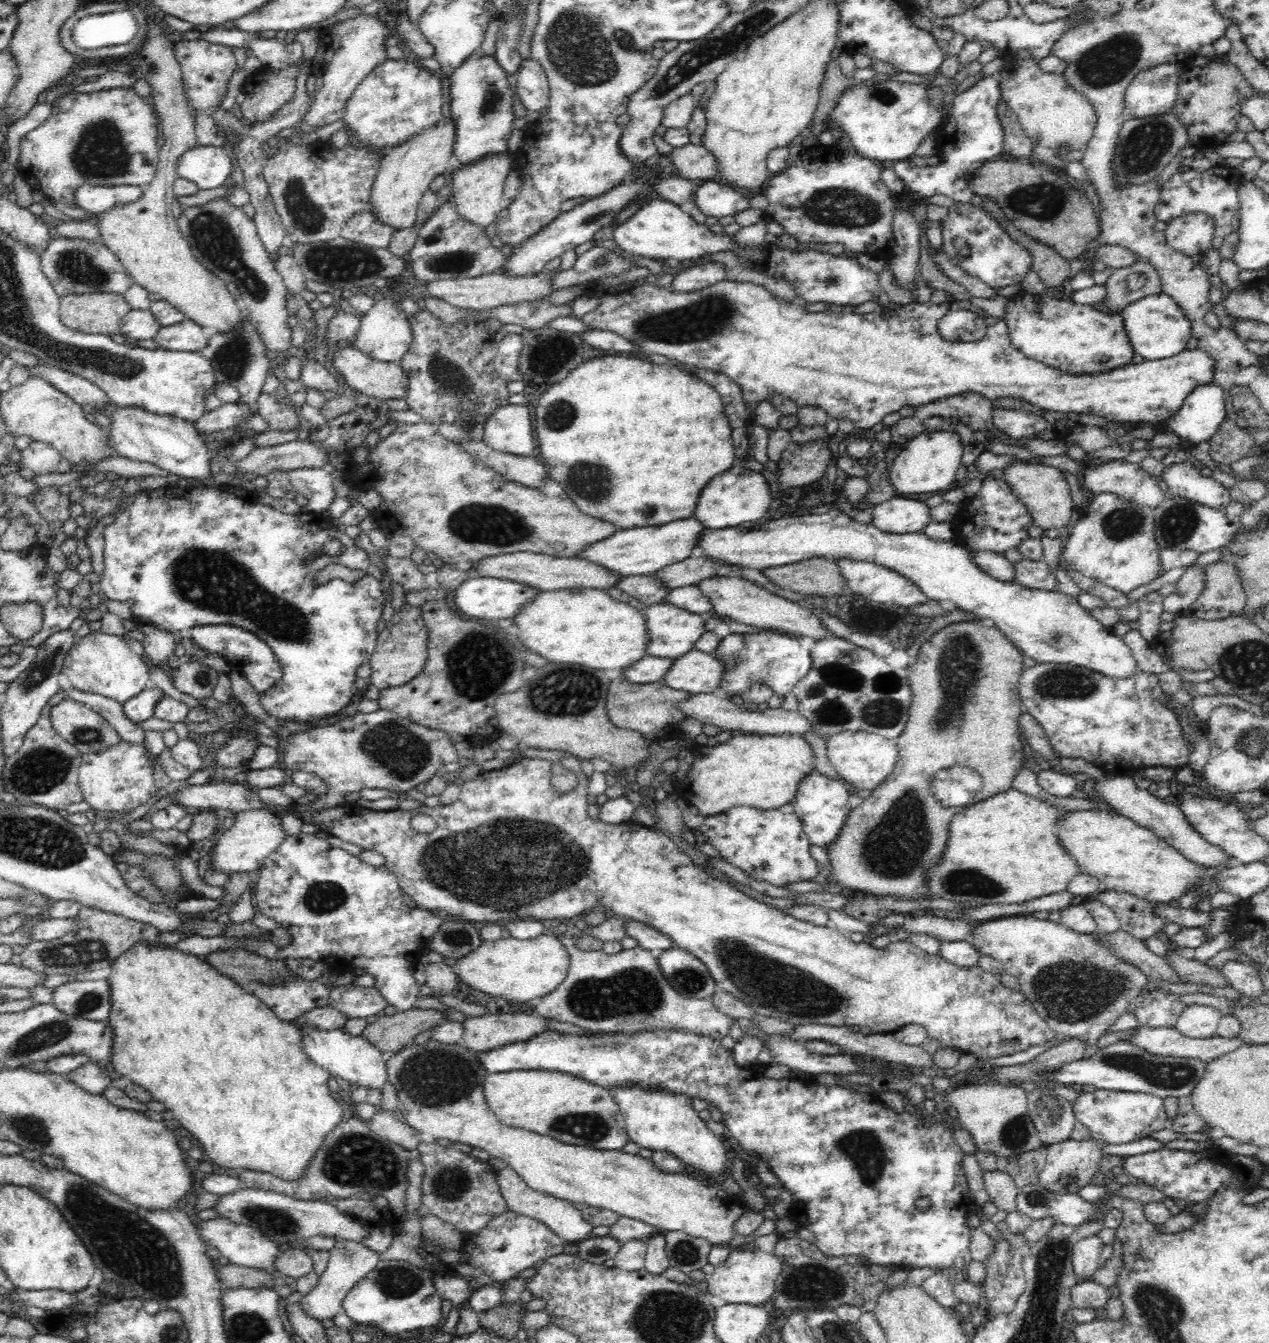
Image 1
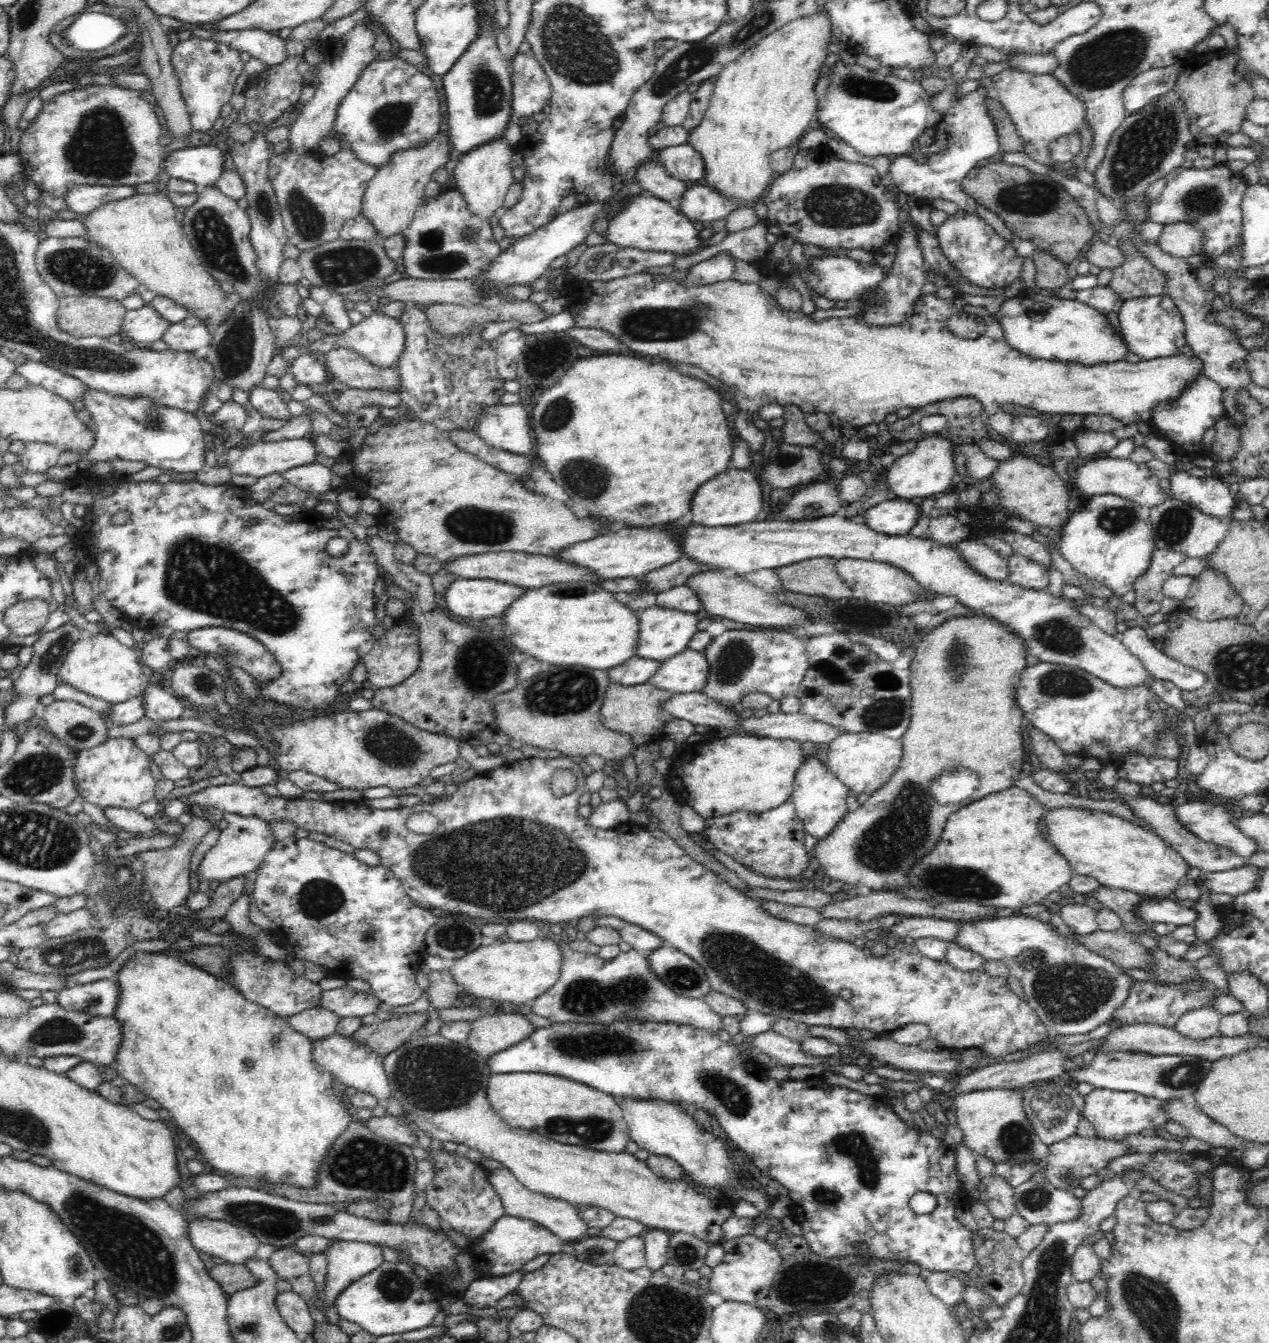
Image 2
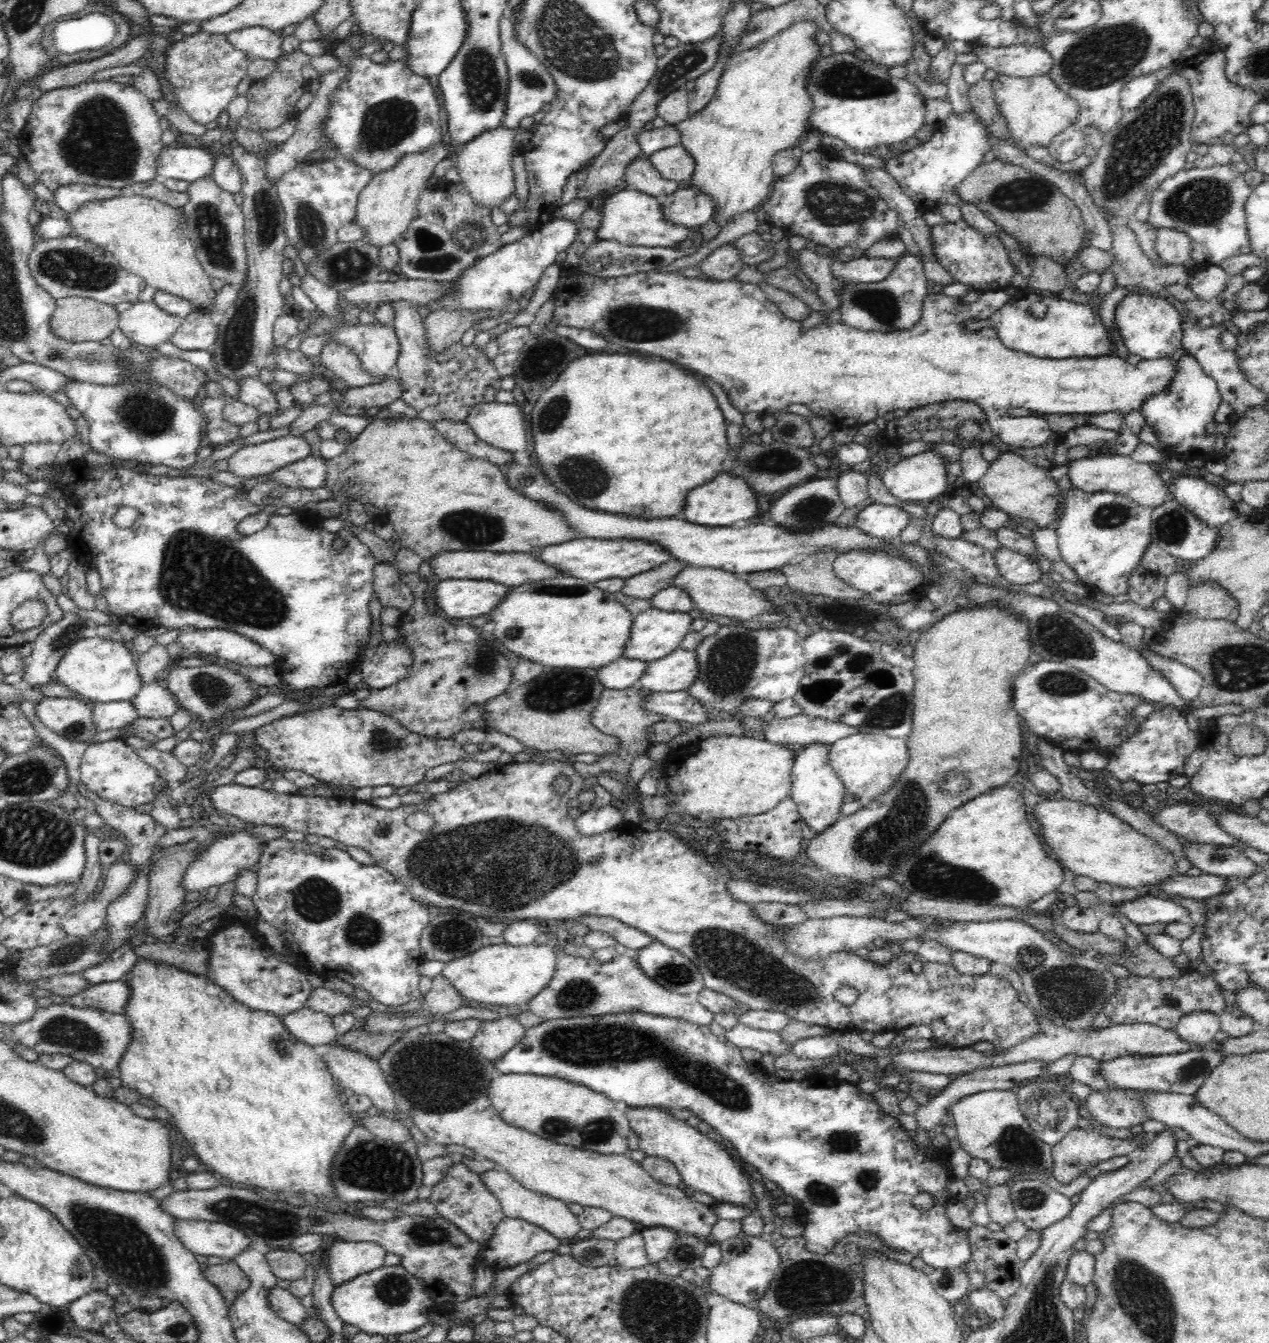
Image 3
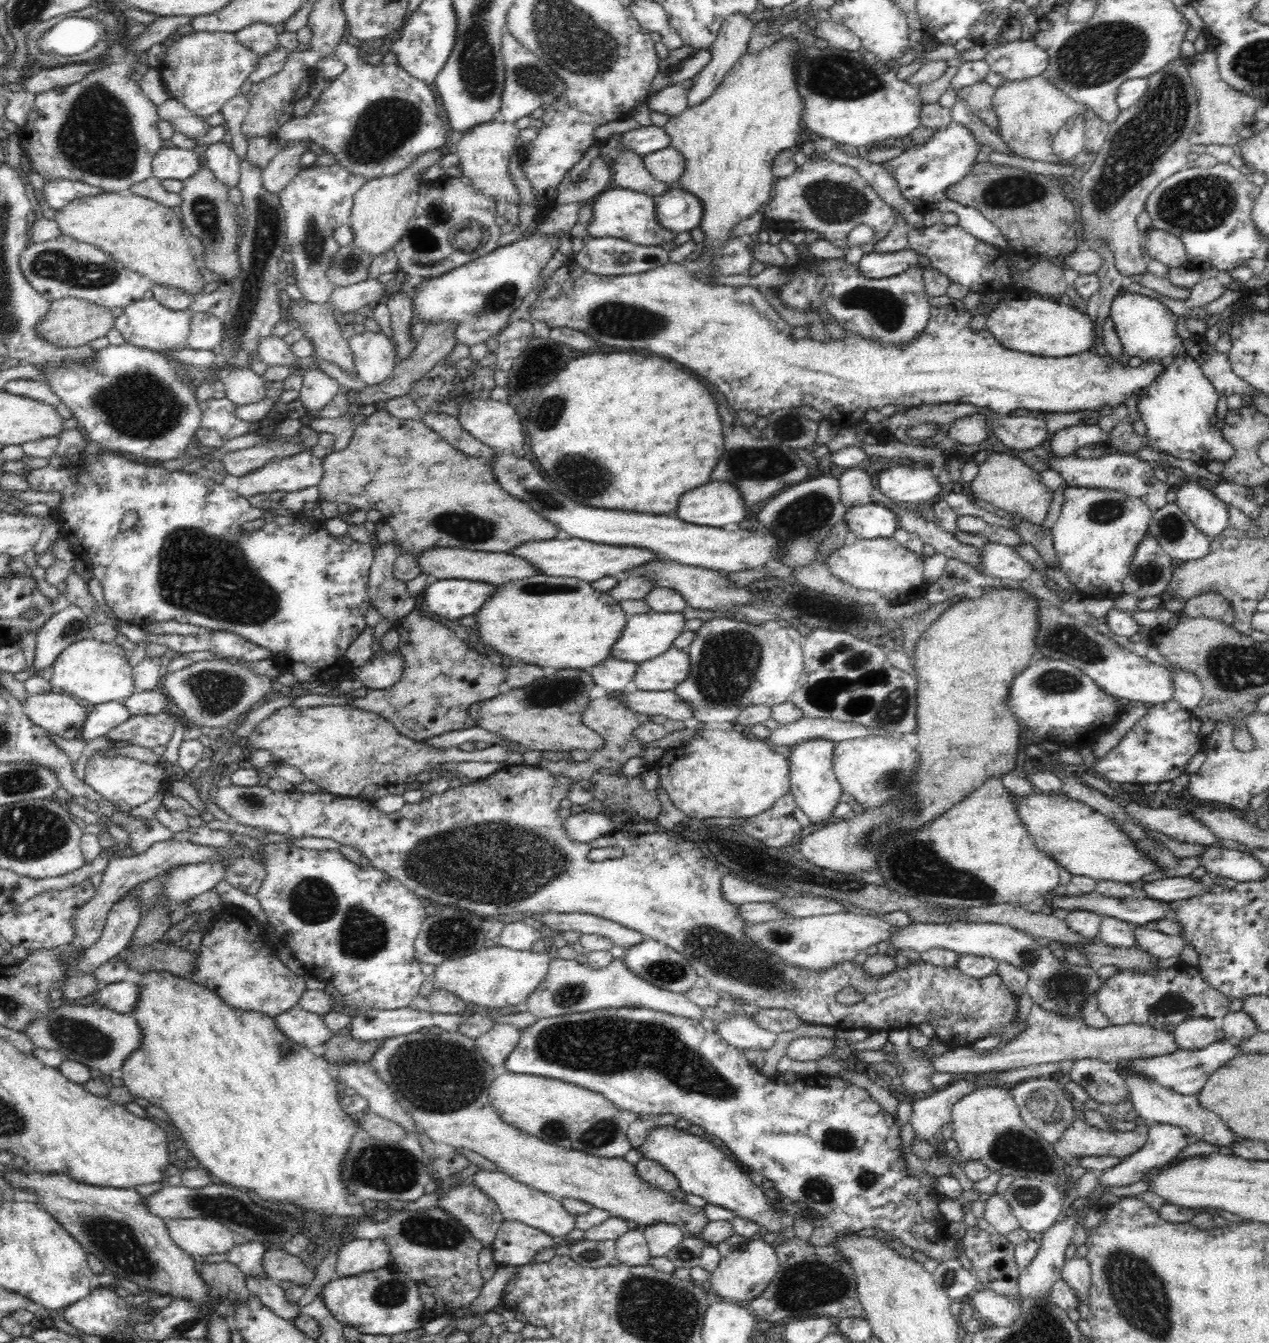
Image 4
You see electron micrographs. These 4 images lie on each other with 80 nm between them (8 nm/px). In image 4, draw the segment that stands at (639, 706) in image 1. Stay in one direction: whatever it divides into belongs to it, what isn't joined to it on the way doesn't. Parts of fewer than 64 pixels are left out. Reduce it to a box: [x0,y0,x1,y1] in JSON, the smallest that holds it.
[539,693,650,784]

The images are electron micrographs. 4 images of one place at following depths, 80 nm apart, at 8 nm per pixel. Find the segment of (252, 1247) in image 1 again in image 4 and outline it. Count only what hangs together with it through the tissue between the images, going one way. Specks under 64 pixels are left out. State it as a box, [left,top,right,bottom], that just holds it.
[165,1218,236,1258]

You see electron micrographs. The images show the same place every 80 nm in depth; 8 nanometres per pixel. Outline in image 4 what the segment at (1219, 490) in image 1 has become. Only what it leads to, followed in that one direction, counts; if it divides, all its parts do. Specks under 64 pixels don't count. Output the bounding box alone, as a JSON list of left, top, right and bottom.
[1176,479,1230,539]

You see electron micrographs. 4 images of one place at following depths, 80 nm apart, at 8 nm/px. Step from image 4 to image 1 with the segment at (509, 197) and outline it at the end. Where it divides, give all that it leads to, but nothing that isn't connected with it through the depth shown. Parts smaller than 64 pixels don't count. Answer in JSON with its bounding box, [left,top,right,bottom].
[452,151,513,228]

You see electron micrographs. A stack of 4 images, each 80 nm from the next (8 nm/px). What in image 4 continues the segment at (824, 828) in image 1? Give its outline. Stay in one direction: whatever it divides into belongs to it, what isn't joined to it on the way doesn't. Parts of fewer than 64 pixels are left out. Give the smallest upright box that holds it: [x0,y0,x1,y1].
[789,738,842,828]

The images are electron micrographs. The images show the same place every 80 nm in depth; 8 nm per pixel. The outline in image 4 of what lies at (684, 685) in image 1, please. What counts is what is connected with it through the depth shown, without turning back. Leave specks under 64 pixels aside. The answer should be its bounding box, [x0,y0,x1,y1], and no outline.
[633,648,690,692]

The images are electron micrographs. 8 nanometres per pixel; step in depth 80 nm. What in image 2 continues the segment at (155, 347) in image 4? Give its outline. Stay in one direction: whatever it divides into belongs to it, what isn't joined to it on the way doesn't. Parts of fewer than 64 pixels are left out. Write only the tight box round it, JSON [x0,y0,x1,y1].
[121,303,170,346]

